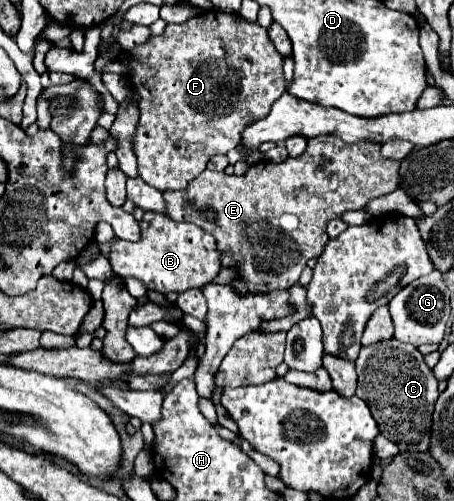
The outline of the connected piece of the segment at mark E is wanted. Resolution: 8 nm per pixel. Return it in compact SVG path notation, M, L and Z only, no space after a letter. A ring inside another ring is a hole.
M317 135L307 139L307 149L301 157L289 157L281 163L259 161L241 177L205 169L199 177L193 179L193 183L189 183L189 189L163 195L167 201L167 215L175 221L195 223L217 239L223 267L233 267L239 273L231 283L233 291L271 293L277 289L287 289L299 281L307 261L323 253L329 241L325 233L327 221L341 217L345 211L365 209L371 199L397 189L399 161L381 157L379 149L381 143L375 141L349 145L337 135Z

